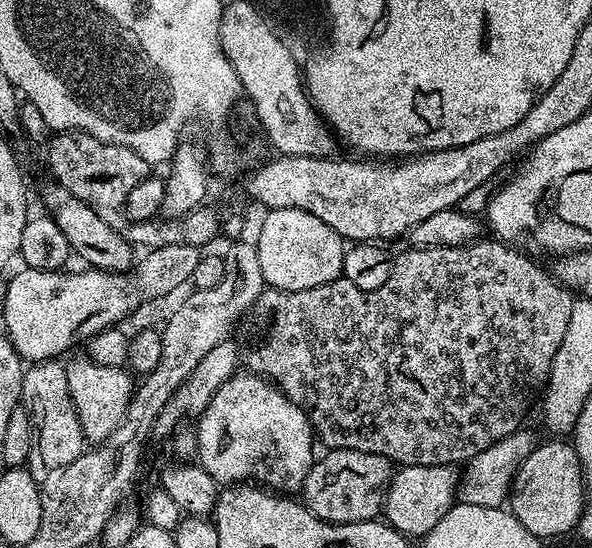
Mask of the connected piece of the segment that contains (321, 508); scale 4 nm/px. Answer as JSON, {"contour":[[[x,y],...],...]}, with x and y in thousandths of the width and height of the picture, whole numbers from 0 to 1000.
{"contour":[[[568,818],[539,830],[524,854],[507,900],[508,918],[534,945],[556,956],[600,956],[633,947],[647,932],[652,892],[659,889],[660,841],[642,828]]]}

